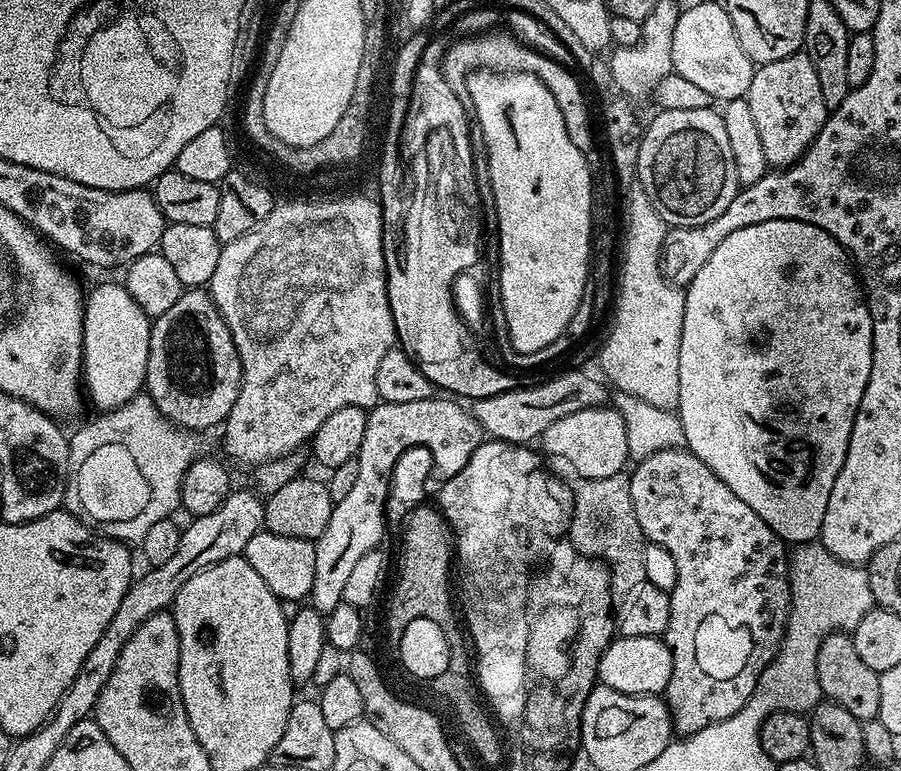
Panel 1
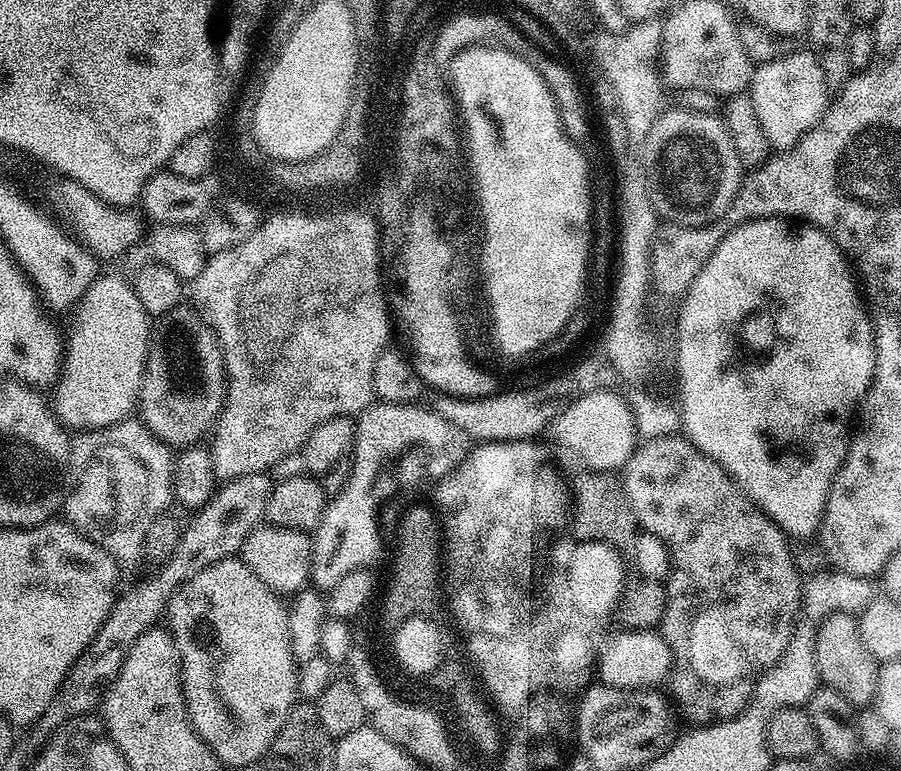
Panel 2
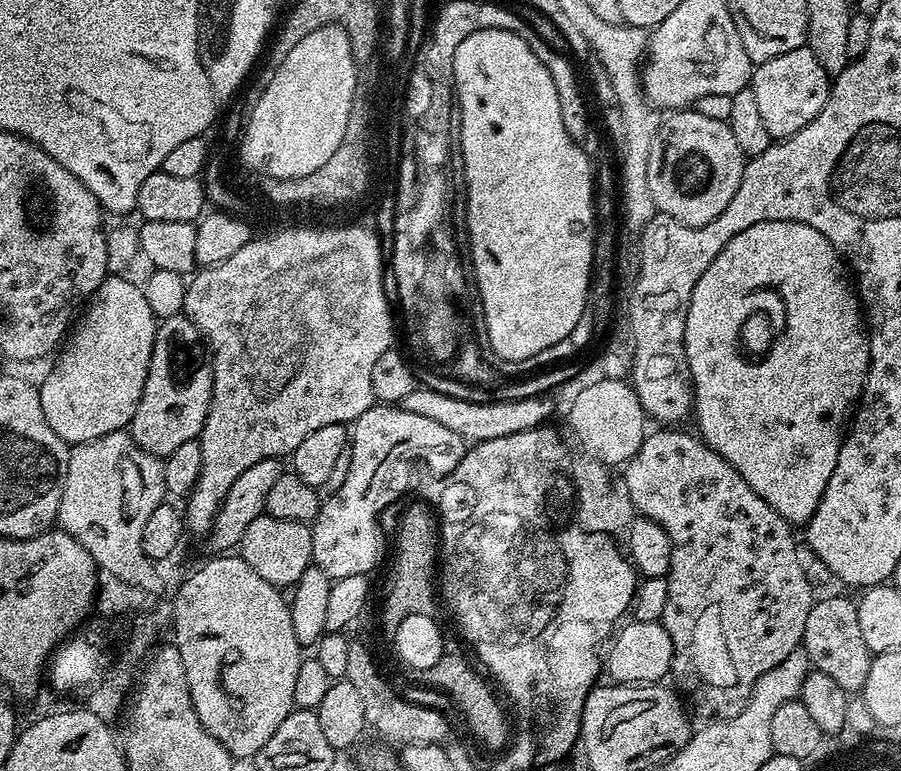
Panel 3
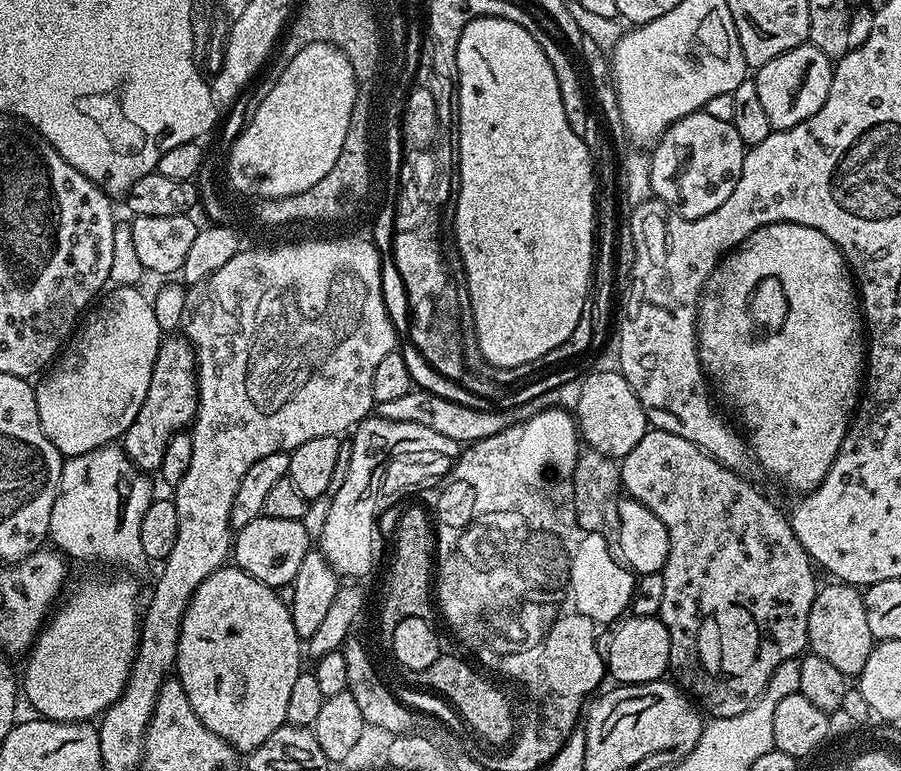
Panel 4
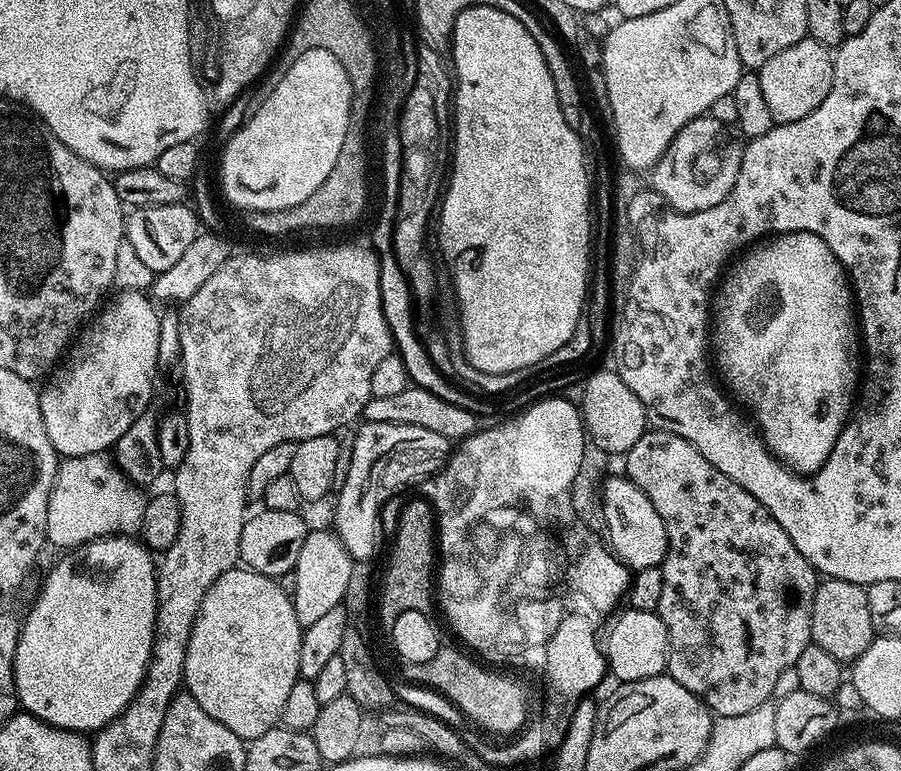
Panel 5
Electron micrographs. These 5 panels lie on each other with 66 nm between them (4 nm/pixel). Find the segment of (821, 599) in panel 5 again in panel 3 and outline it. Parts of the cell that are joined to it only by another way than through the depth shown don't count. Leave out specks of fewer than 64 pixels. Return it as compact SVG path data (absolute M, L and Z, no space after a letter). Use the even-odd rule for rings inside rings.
M828 596L825 600L817 599L812 605L810 614L806 614L806 630L804 631L802 645L802 650L808 656L809 665L815 671L830 674L830 678L834 678L834 682L838 682L838 686L842 686L842 690L849 694L863 693L874 655L862 638L862 629L858 622L856 606L857 601L855 599L847 600L844 596Z

